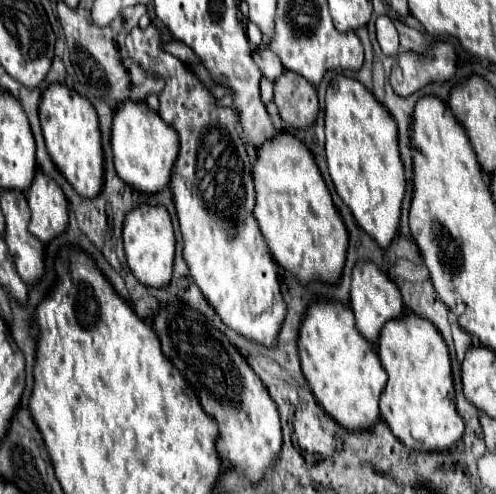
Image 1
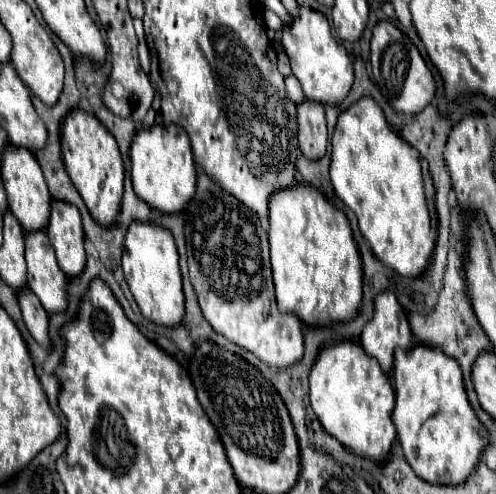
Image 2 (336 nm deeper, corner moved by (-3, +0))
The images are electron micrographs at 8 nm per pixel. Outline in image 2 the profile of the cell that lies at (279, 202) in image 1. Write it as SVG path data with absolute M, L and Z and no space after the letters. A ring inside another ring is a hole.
M304 183L282 189L270 197L270 259L276 287L276 303L284 313L294 313L300 321L312 327L328 327L332 323L350 321L358 315L362 305L362 261L352 239L348 219L342 211L332 207L324 195Z

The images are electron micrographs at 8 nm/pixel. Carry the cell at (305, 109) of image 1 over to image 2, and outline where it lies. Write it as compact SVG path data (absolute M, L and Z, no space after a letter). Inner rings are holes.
M304 101L298 105L298 141L306 159L320 159L326 153L326 119L324 105L316 101Z

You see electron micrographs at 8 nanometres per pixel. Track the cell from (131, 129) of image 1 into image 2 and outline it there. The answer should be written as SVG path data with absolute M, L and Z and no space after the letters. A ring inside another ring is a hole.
M178 125L140 129L130 147L132 161L132 185L136 195L144 199L152 209L162 213L180 213L188 205L188 199L196 193L196 163L190 149L186 131Z

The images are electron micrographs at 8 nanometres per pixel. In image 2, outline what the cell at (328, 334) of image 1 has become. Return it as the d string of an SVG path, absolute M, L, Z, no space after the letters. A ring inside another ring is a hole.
M340 341L322 349L310 371L310 405L322 427L354 455L382 465L396 439L392 421L394 389L376 359L368 357L354 341Z

